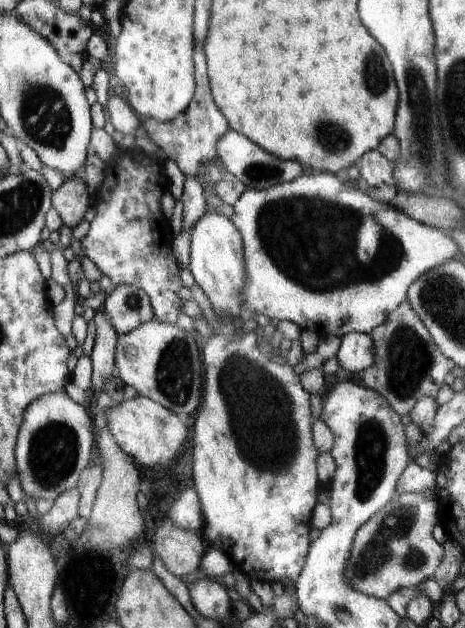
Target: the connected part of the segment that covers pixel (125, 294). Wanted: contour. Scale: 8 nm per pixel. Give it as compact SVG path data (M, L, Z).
M118 285L101 307L118 335L131 333L155 318L148 295L132 285Z

